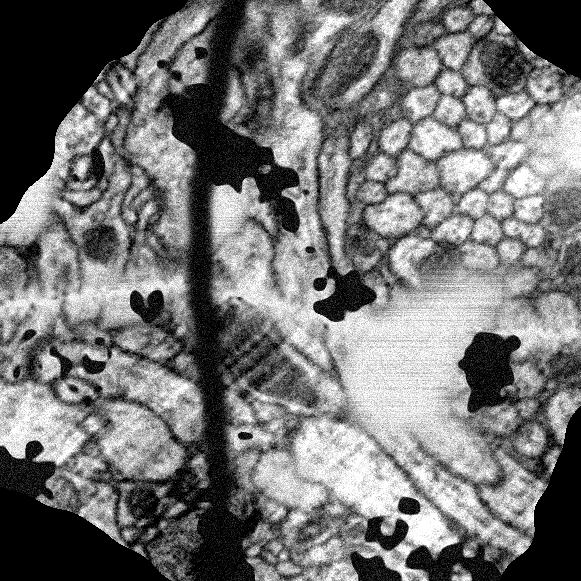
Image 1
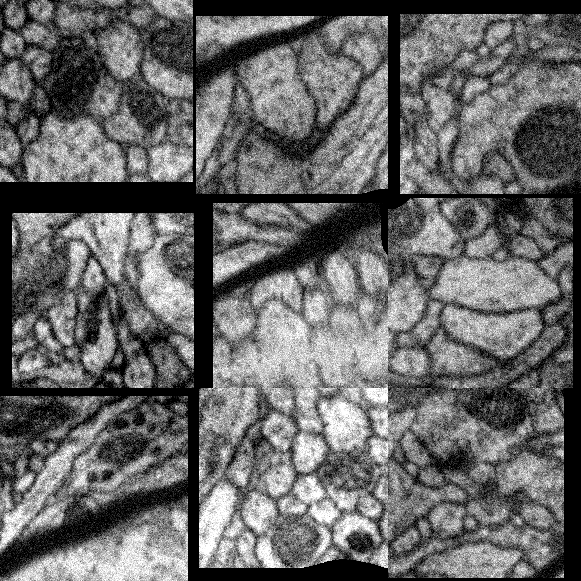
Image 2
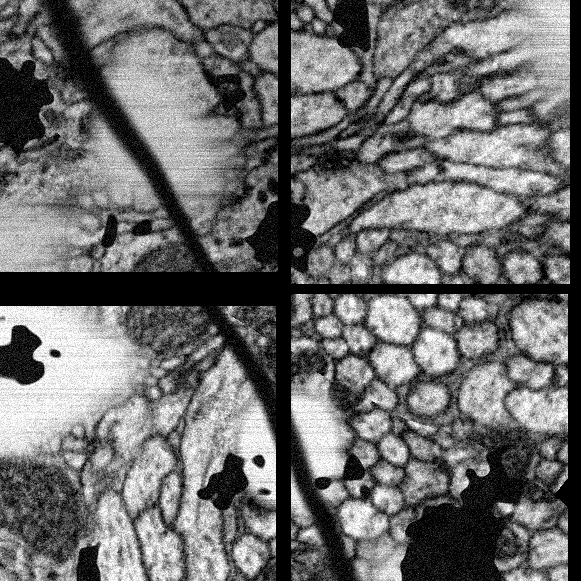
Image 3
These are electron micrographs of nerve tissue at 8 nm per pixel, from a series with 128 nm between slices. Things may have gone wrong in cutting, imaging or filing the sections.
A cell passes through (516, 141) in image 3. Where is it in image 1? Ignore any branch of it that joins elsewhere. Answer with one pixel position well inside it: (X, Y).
(276, 476)

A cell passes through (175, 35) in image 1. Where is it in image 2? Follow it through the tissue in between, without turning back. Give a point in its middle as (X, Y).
(545, 120)

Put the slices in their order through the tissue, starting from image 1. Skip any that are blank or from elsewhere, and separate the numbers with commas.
1, 2, 3

